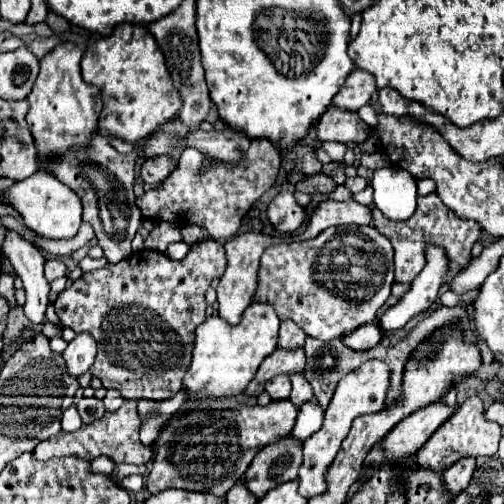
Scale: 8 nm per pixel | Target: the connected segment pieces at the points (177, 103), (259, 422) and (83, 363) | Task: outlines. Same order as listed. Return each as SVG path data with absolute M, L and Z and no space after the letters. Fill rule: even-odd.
M121 24L113 30L111 36L91 42L83 54L81 68L83 68L83 80L87 84L97 86L103 96L103 112L99 118L99 128L115 138L121 138L125 142L141 142L145 140L145 136L149 136L149 132L155 132L165 122L173 120L181 110L183 100L177 88L173 88L173 80L169 76L169 70L165 68L165 56L157 48L153 34L141 24Z
M289 400L271 402L267 406L241 406L241 410L239 408L237 410L215 410L215 412L197 410L197 412L189 412L185 416L173 418L169 422L169 426L165 426L159 434L157 456L153 460L153 468L147 476L145 488L151 494L163 492L167 488L177 488L177 490L209 492L213 496L225 498L229 488L233 488L233 484L237 484L237 480L241 480L245 476L245 470L249 468L253 456L261 448L291 434L293 426L295 426L295 418L297 418L297 408Z
M91 334L75 336L75 340L69 342L67 348L61 352L65 358L67 372L71 376L81 376L83 372L87 372L95 360L95 352L97 352L97 344L91 338Z

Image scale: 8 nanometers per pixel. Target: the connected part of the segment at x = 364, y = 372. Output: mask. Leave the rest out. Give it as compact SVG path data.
M369 360L363 366L359 366L355 372L347 374L339 382L339 386L333 394L333 400L331 400L329 408L325 410L321 430L317 430L313 436L309 436L303 442L303 464L299 468L299 480L301 480L299 494L301 496L313 498L313 496L319 496L327 490L327 468L329 468L329 464L333 464L333 458L337 456L337 452L341 448L341 442L349 434L351 422L361 414L375 414L375 412L385 408L389 376L391 376L391 370L385 362Z

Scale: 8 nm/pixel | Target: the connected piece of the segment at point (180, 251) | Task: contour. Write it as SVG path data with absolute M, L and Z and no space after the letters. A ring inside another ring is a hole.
M173 242L167 248L167 256L171 260L183 260L187 256L187 252L189 252L189 246L185 242Z

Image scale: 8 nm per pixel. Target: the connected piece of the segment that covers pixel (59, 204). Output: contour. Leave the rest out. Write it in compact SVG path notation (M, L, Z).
M37 170L33 176L5 188L1 192L1 198L9 206L13 206L21 214L25 226L39 236L53 238L53 240L73 238L81 226L81 210L83 210L81 200L71 188L61 184L55 176L47 174L45 170Z

